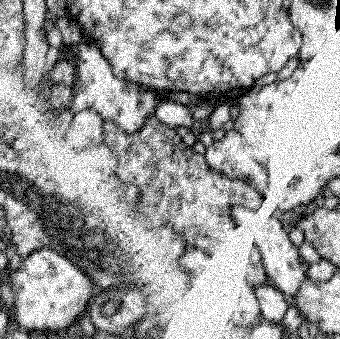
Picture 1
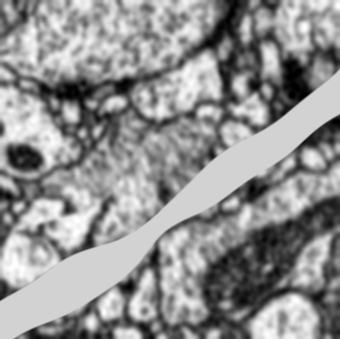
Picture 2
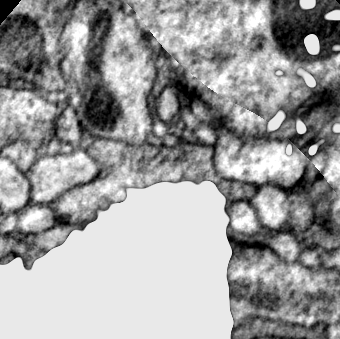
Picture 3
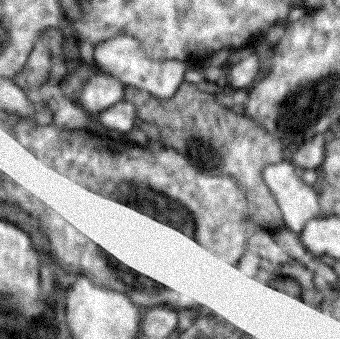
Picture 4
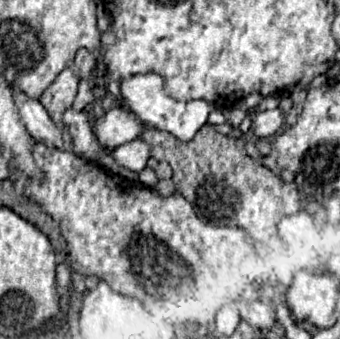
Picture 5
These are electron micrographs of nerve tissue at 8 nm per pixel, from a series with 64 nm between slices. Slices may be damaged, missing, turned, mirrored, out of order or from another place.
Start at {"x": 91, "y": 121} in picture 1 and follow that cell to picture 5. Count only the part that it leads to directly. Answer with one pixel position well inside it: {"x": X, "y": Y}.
{"x": 114, "y": 127}

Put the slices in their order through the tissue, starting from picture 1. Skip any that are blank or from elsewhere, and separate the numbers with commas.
1, 2, 3, 4, 5

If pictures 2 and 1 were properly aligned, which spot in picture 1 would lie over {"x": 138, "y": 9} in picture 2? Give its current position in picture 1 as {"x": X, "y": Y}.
{"x": 166, "y": 18}

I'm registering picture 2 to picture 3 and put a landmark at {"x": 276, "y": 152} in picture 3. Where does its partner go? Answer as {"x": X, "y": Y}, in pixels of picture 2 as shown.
{"x": 185, "y": 76}

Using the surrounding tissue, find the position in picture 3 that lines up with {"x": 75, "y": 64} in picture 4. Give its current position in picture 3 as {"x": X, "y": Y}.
{"x": 312, "y": 193}

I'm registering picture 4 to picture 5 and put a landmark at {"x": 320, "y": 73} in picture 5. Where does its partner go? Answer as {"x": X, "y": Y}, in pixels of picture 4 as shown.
{"x": 296, "y": 5}

